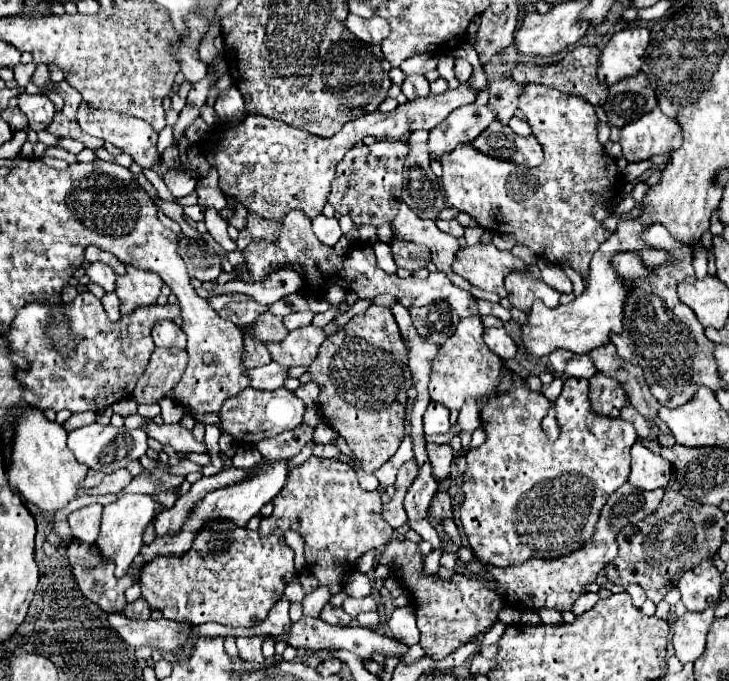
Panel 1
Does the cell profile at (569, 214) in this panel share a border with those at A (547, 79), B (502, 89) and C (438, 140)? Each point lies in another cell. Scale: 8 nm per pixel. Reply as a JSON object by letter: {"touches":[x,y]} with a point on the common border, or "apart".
{"A":{"touches":[561,91]},"B":{"touches":[519,96]},"C":{"touches":[455,148]}}

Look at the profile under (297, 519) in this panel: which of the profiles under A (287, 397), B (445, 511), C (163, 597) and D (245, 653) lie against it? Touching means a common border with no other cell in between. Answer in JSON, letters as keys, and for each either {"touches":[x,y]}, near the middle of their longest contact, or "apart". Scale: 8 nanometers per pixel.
{"A":"apart","B":"apart","C":{"touches":[270,533]},"D":"apart"}

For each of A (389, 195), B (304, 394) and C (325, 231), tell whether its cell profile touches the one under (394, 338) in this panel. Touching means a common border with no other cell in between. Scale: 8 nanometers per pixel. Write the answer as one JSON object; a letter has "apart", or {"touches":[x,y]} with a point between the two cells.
{"A":"apart","B":{"touches":[318,391]},"C":"apart"}

